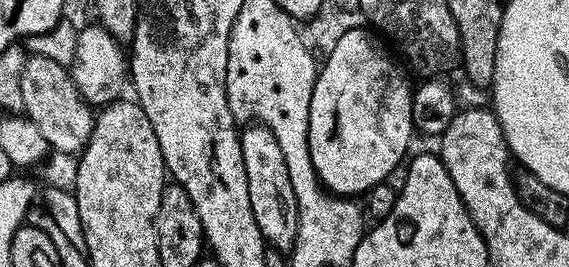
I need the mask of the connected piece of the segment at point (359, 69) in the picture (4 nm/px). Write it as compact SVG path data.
M358 28L347 33L333 51L327 56L327 63L319 70L314 91L314 99L311 100L310 127L308 128L308 147L311 151L311 161L315 167L317 180L335 196L350 199L366 195L374 186L385 184L389 177L403 161L412 141L415 138L415 125L413 123L413 99L415 92L402 71L401 67L386 53L385 49L376 43L369 30Z

